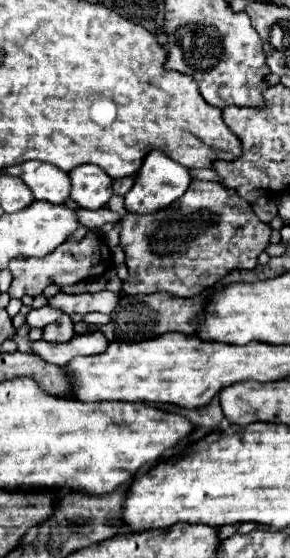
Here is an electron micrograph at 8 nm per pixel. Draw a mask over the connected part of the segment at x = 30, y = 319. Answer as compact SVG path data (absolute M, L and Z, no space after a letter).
M47 304L47 306L43 306L43 308L31 310L29 316L27 316L27 324L33 326L33 328L43 328L43 326L55 322L59 316L61 316L61 310L53 310L53 308Z

